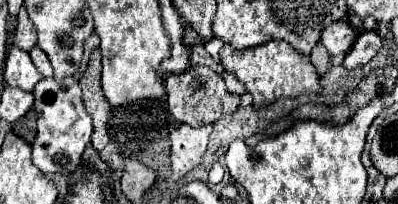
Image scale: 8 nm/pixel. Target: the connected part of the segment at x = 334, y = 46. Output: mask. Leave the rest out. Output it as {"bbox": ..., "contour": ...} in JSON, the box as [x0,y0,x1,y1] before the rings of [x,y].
{"bbox":[320,21,356,57],"contour":[[[336,21],[324,29],[320,41],[330,53],[330,57],[342,57],[350,51],[354,39],[356,39],[356,31],[346,21]]]}

